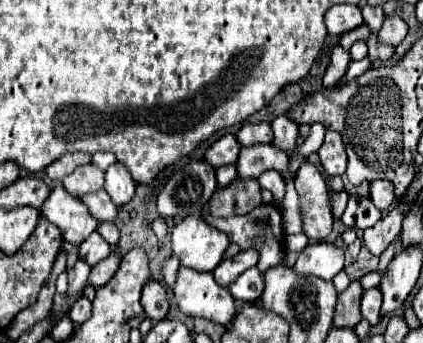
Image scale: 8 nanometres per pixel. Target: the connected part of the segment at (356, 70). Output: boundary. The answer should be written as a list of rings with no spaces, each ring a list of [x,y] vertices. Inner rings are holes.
[[[367,57],[367,59],[363,59],[361,63],[351,63],[351,65],[349,65],[349,69],[347,69],[347,73],[343,75],[343,79],[341,79],[341,83],[339,83],[339,85],[347,83],[347,81],[351,81],[351,79],[355,79],[355,77],[361,77],[361,75],[369,69],[369,65],[371,65],[369,57]]]

